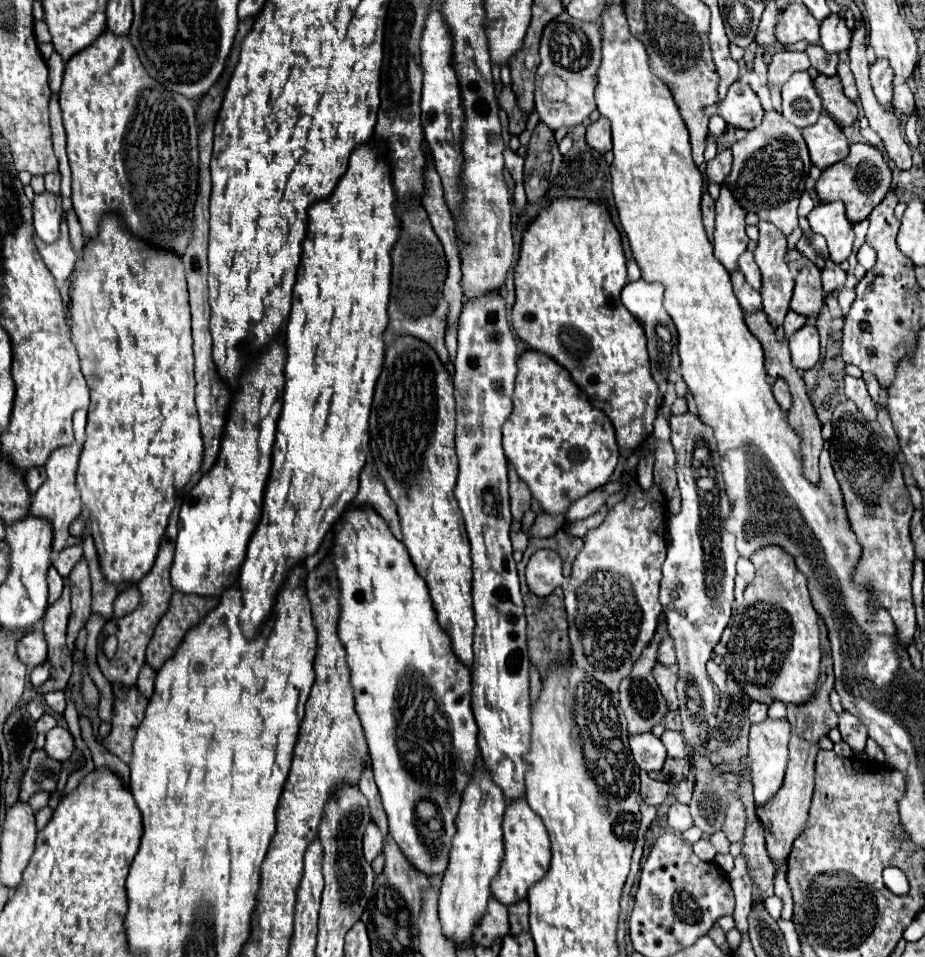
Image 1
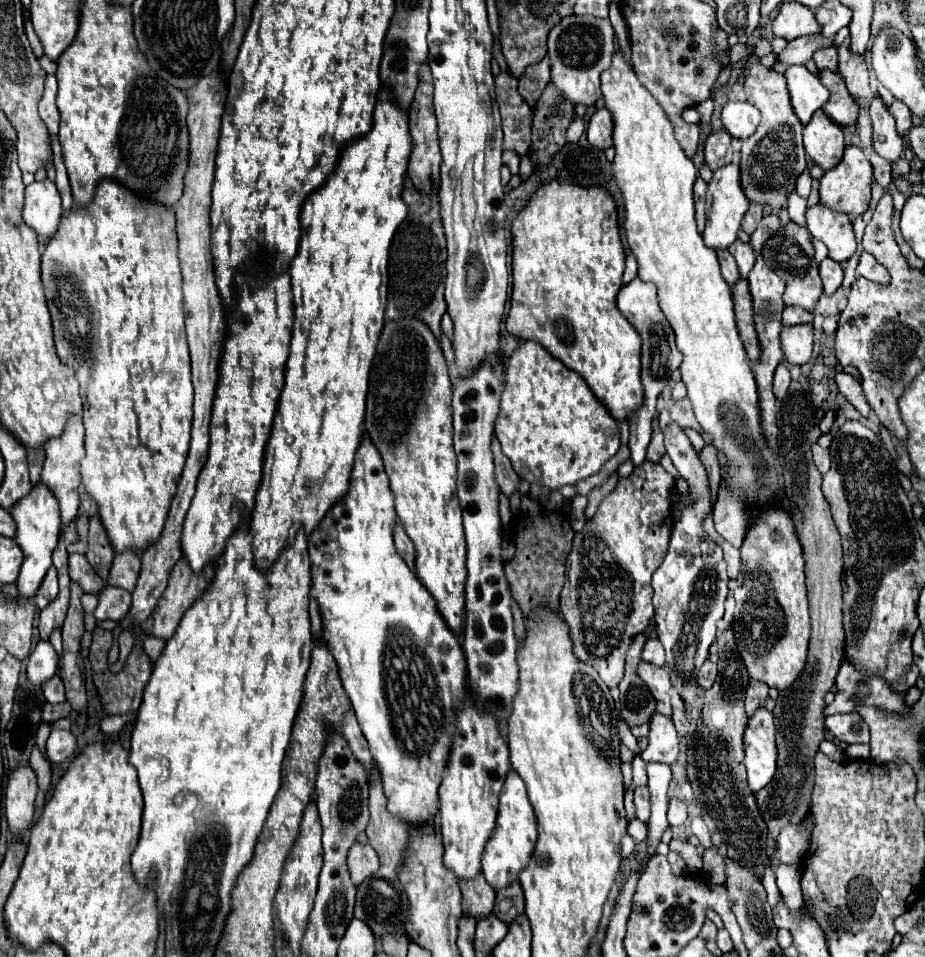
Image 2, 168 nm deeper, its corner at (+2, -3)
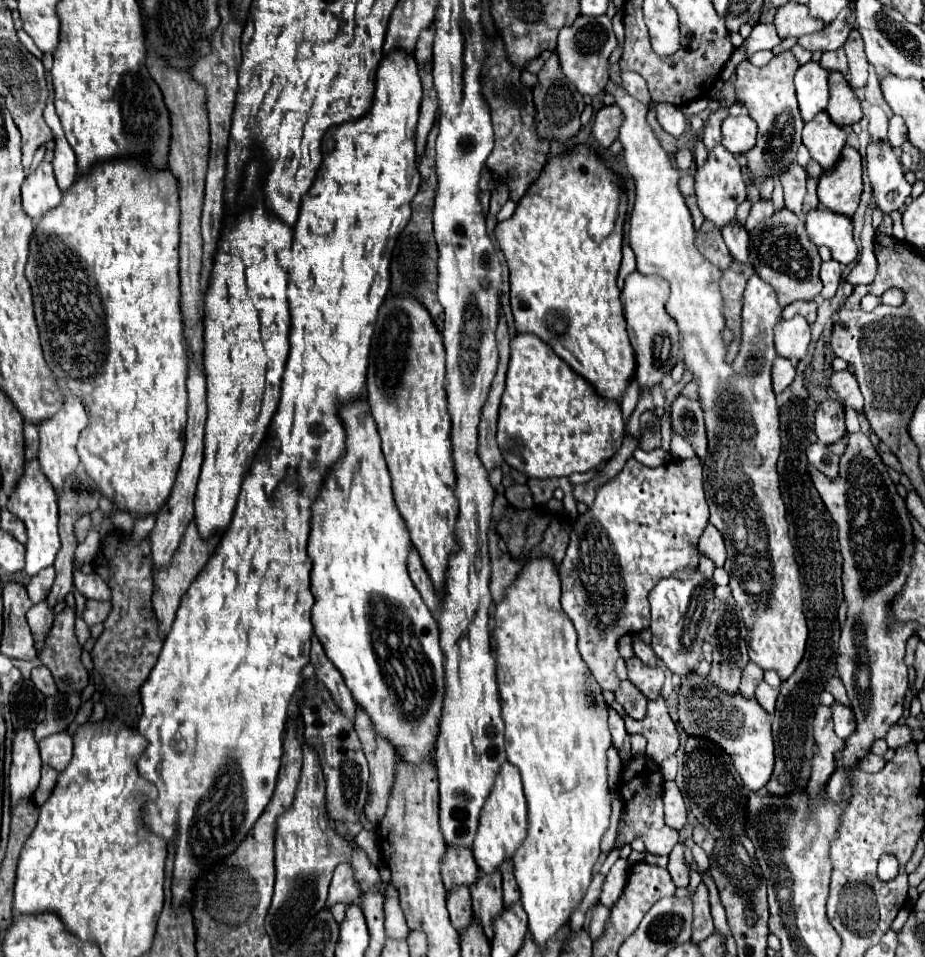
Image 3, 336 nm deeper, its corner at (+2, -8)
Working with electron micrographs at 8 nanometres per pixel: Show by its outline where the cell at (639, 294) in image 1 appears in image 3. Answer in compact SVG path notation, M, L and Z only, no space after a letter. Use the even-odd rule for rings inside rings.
M638 271L628 275L626 285L620 293L624 305L624 317L628 321L628 335L636 353L636 381L640 385L640 391L658 385L662 377L668 375L672 367L678 363L678 351L680 351L678 327L664 309L668 295L670 295L670 287L662 277L640 275Z

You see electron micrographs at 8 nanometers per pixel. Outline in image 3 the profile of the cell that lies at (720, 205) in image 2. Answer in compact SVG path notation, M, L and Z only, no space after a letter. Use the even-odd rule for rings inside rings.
M718 145L714 151L708 153L708 161L696 173L696 197L704 217L714 225L718 225L718 229L730 225L736 219L738 205L746 201L746 183L742 179L742 169L736 163L734 155L726 151L722 145Z

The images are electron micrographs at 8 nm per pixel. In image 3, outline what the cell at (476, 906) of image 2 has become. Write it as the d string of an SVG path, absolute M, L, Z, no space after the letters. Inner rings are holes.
M448 847L446 857L442 861L442 877L448 891L456 891L460 887L472 887L478 881L478 865L470 849L452 849Z

